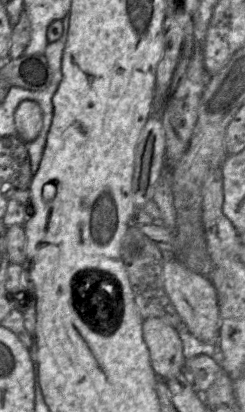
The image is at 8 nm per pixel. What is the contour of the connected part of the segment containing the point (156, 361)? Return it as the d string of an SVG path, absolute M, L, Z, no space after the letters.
M147 318L143 320L142 336L158 378L167 381L184 371L183 341L174 327L160 318Z

